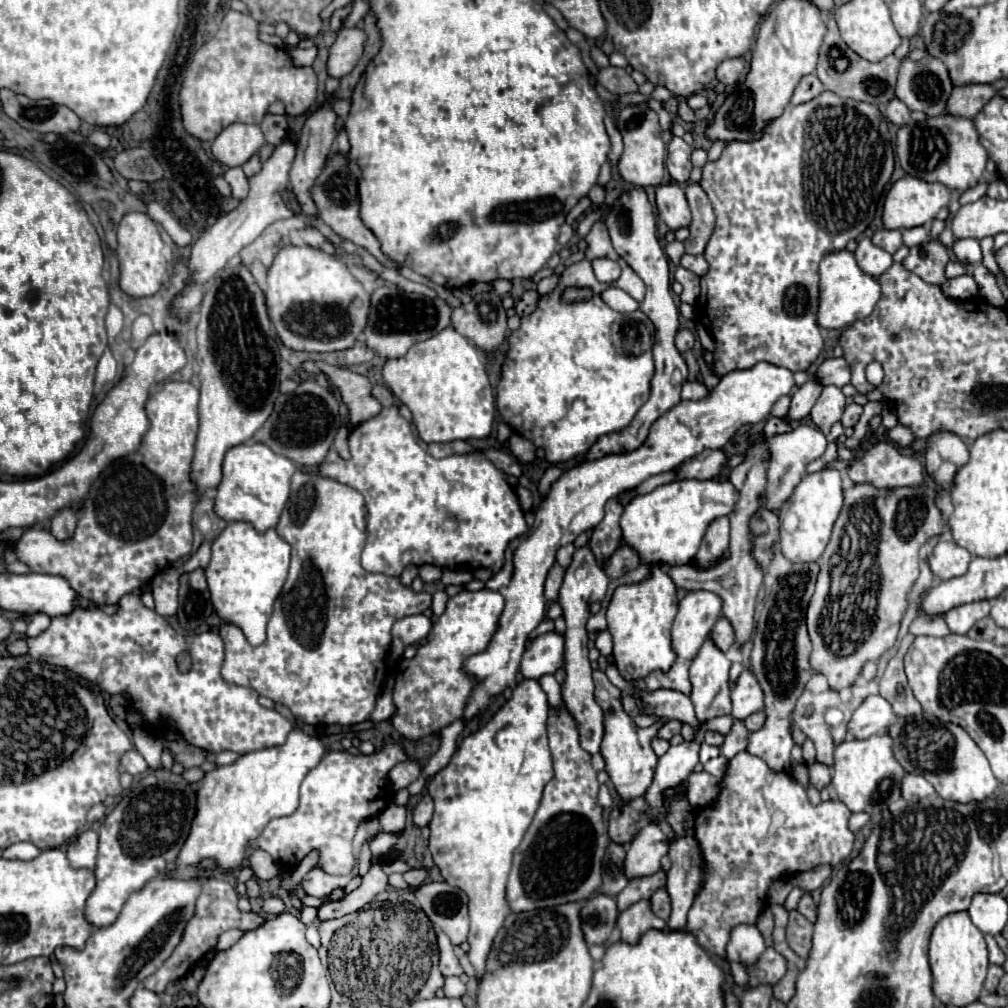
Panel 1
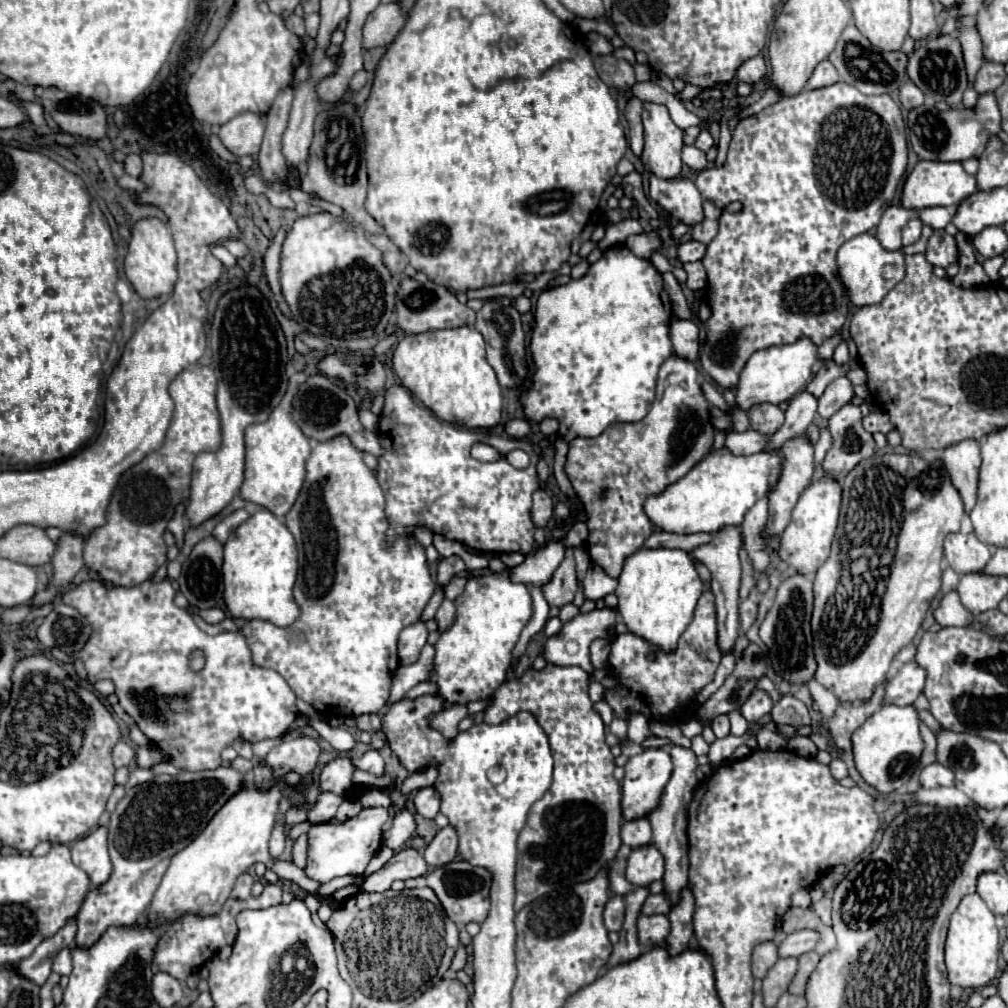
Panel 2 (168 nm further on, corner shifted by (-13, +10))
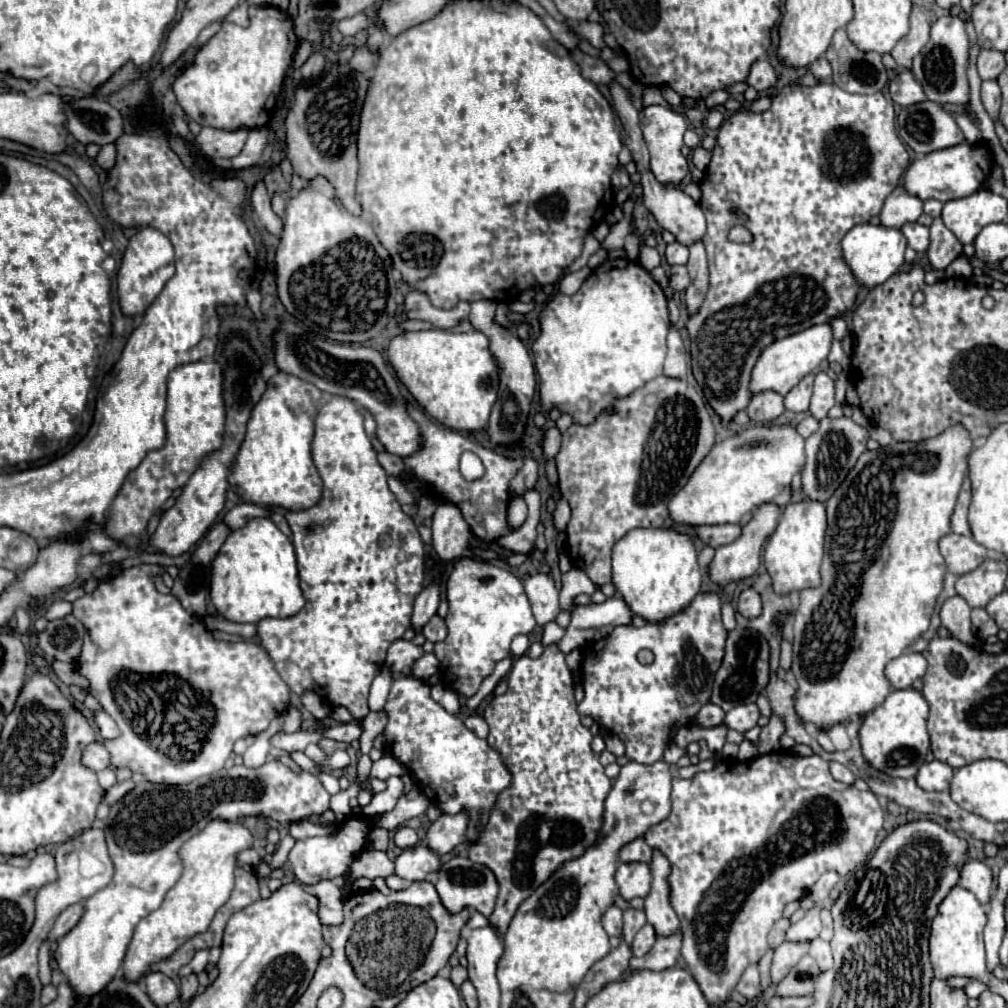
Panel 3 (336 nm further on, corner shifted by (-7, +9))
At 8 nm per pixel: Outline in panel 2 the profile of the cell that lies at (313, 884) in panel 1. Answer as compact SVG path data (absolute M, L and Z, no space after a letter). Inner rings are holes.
M363 808L357 816L349 818L345 824L313 824L309 830L309 858L305 874L315 882L329 882L339 876L361 876L369 860L381 848L381 824L389 820L387 808Z

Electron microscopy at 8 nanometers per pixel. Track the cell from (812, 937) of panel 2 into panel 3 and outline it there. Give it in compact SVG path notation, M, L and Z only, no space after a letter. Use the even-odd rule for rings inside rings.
M813 905L805 913L805 917L801 921L797 921L795 925L789 927L785 939L787 941L803 941L803 939L811 941L811 939L819 937L819 933L821 933L821 917L819 917L819 913L821 913L821 907Z

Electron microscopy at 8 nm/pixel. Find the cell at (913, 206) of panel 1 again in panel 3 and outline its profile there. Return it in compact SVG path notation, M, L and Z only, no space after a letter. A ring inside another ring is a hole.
M963 141L963 145L953 145L951 149L941 149L915 159L905 173L903 187L921 199L939 199L945 203L951 199L967 197L977 189L981 189L987 177L991 175L993 165L995 157L991 153L989 143L979 141L977 145L969 145L967 141Z

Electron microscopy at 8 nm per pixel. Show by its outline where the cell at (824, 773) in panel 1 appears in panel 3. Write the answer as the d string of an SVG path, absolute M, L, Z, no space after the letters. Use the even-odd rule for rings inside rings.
M831 763L831 775L841 783L847 783L847 785L855 783L855 775L841 763Z

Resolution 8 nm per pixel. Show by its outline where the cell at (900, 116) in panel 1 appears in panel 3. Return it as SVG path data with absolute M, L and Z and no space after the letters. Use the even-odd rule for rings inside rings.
M901 71L891 81L889 83L889 93L891 93L891 99L901 107L921 103L921 101L927 99L925 93L923 93L923 87L919 85L919 81L915 81L915 75L911 71Z

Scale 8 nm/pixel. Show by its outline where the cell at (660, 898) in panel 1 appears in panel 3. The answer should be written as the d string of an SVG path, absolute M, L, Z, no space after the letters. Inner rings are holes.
M631 907L623 913L623 919L625 919L623 941L627 941L627 945L631 945L635 933L647 923L647 919L645 919L645 913L643 911L637 911L637 909L631 909Z

